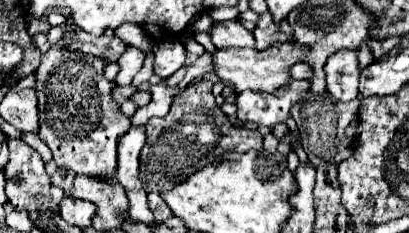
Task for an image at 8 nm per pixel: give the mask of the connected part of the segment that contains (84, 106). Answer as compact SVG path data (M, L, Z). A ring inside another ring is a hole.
M50 47L36 69L38 137L50 147L58 167L68 167L80 175L114 175L118 141L130 129L130 117L112 99L116 83L104 77L104 67L106 61L100 57Z

